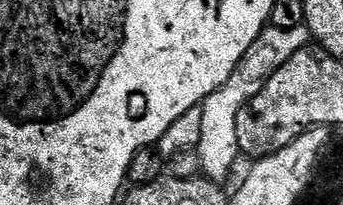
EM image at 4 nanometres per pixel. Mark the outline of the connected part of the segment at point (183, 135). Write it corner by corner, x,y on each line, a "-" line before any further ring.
305,26
290,30
266,27
260,38
252,42
248,54
244,54
238,69
230,75
228,82
224,82
220,90
216,90
207,100
203,100
200,107
180,114
180,118
176,118
176,122
172,122
168,130
164,130
156,145
158,153
163,158
169,158
196,149
202,163
202,176
205,179
215,182
228,179
234,163
240,160
236,142
236,118
240,110
249,100
256,98
260,90
264,90
268,78
272,78
272,74
276,74
276,70
280,70
280,66
284,66
284,62
288,62
288,58
292,58
296,50
307,47
311,40
310,29

